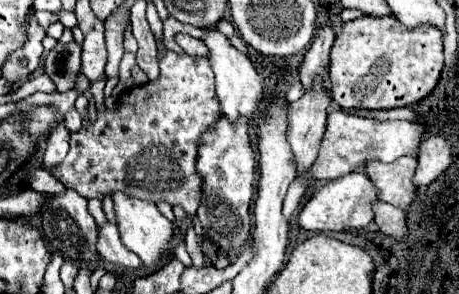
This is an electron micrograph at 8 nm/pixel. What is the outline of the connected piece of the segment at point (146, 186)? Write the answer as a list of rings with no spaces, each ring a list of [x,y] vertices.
[[[167,50],[161,60],[159,78],[125,90],[113,108],[105,106],[103,110],[97,110],[97,120],[93,124],[85,124],[81,130],[71,134],[71,148],[63,164],[49,168],[49,174],[85,198],[103,198],[111,192],[127,192],[129,196],[137,196],[141,200],[165,200],[171,206],[181,204],[187,216],[193,218],[199,206],[201,188],[201,178],[193,170],[193,160],[197,158],[197,140],[207,126],[217,122],[219,114],[221,104],[215,94],[215,78],[207,58]]]

